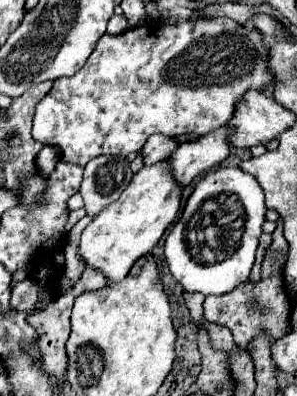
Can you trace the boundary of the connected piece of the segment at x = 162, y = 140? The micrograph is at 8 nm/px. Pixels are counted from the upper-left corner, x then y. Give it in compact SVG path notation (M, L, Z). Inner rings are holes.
M151 135L145 143L145 147L141 149L141 157L145 165L153 165L159 161L165 161L173 155L173 151L179 147L179 143L171 137L165 135Z

